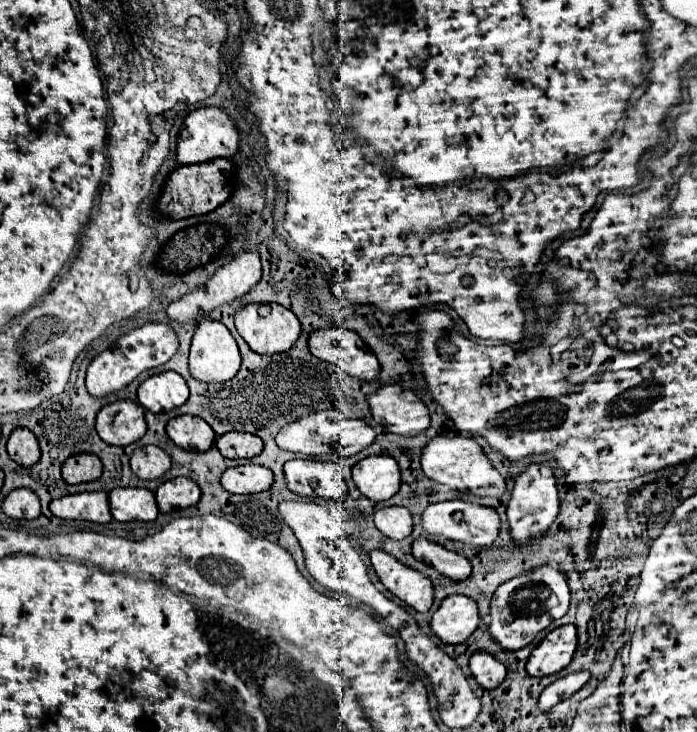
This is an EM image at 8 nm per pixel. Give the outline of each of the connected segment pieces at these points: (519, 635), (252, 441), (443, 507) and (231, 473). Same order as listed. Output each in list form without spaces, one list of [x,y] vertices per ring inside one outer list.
[[[548,565],[514,577],[496,589],[492,603],[490,603],[490,625],[488,633],[504,651],[520,651],[532,639],[544,631],[552,621],[566,615],[570,605],[570,589],[562,571],[552,569]]]
[[[232,431],[232,433],[226,433],[226,435],[218,437],[216,447],[228,459],[252,459],[252,457],[262,453],[264,443],[256,435]]]
[[[442,501],[428,505],[422,513],[422,527],[428,535],[434,537],[446,537],[458,545],[492,545],[492,541],[498,537],[500,529],[500,517],[494,509],[484,505],[472,505],[464,501]]]
[[[248,463],[248,465],[226,469],[222,473],[220,485],[232,495],[252,495],[252,493],[262,493],[270,489],[272,481],[274,477],[270,469]]]

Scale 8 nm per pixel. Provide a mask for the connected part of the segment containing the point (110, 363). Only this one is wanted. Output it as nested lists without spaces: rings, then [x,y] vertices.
[[[146,323],[144,327],[138,327],[138,329],[122,335],[112,349],[102,351],[90,363],[88,373],[86,373],[86,389],[96,399],[102,399],[110,393],[118,393],[118,391],[126,389],[142,371],[164,365],[176,353],[176,349],[178,349],[178,341],[176,341],[174,331],[168,325]]]

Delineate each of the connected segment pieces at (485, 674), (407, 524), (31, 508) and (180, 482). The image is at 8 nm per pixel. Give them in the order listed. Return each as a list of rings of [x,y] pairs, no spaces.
[[[474,653],[470,657],[470,671],[484,691],[494,691],[506,677],[506,665],[496,661],[490,653]]]
[[[384,507],[374,515],[376,529],[390,539],[406,539],[412,533],[412,515],[406,507]]]
[[[14,489],[4,499],[2,511],[12,519],[36,519],[40,517],[40,501],[36,493],[28,489]]]
[[[186,477],[170,479],[162,483],[156,491],[156,503],[160,513],[194,507],[198,501],[200,501],[200,489],[194,481],[188,481]]]

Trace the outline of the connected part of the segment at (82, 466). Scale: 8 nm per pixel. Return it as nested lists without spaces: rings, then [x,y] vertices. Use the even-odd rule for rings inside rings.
[[[76,455],[62,465],[62,477],[70,485],[96,481],[102,475],[102,463],[94,455]]]

